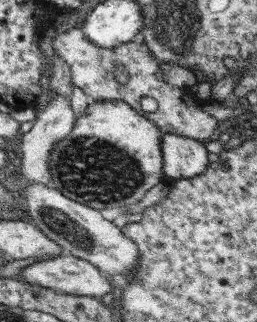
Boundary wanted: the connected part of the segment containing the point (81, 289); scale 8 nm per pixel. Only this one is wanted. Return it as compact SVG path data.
M66 253L52 259L37 261L30 266L25 266L19 275L19 280L33 286L41 286L61 295L79 297L102 297L110 294L113 290L111 284L99 269L93 267L89 262Z

